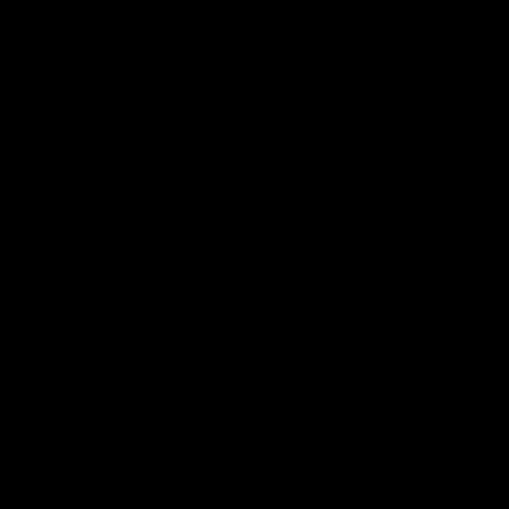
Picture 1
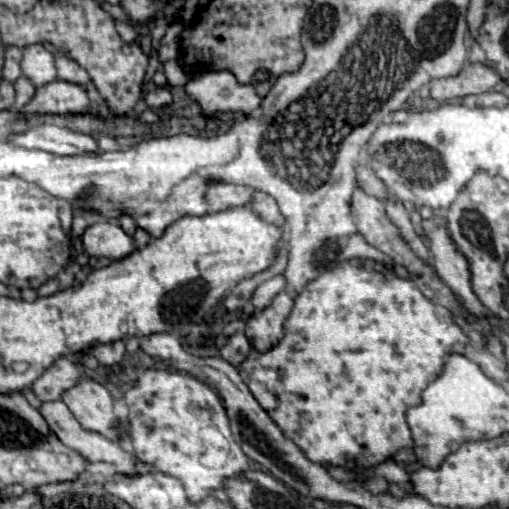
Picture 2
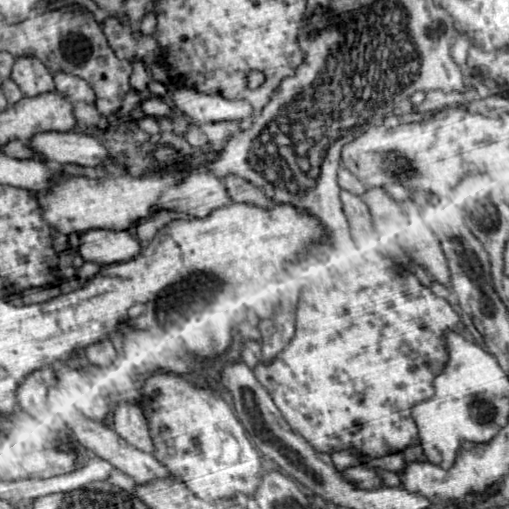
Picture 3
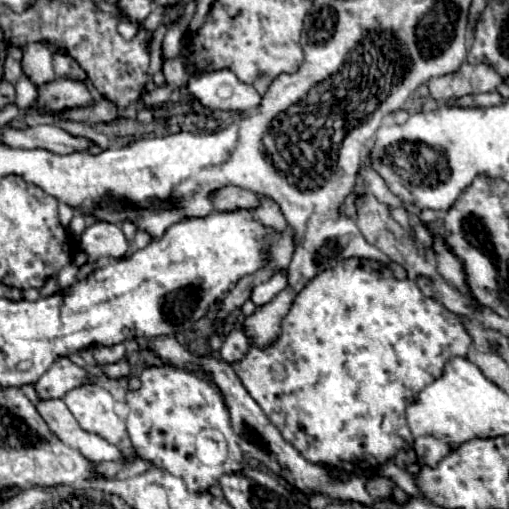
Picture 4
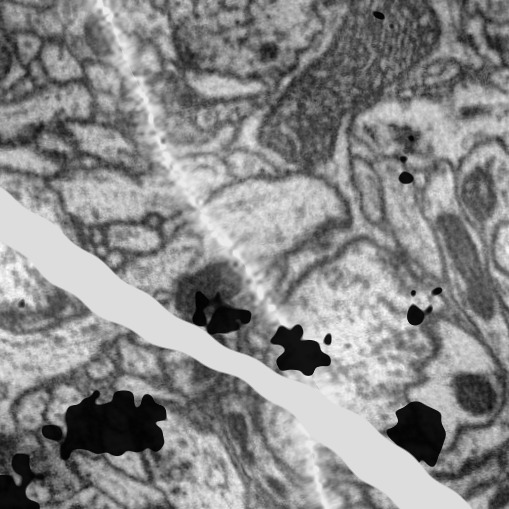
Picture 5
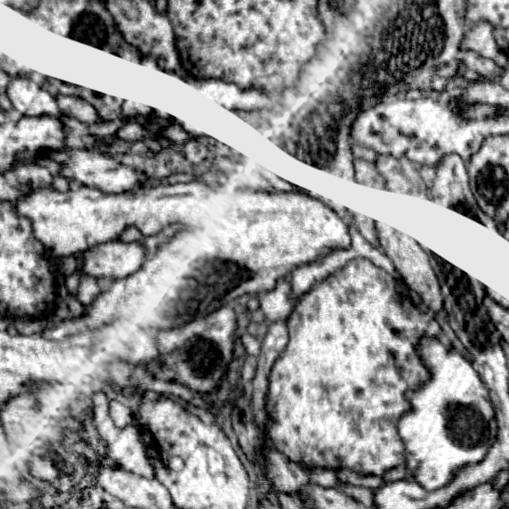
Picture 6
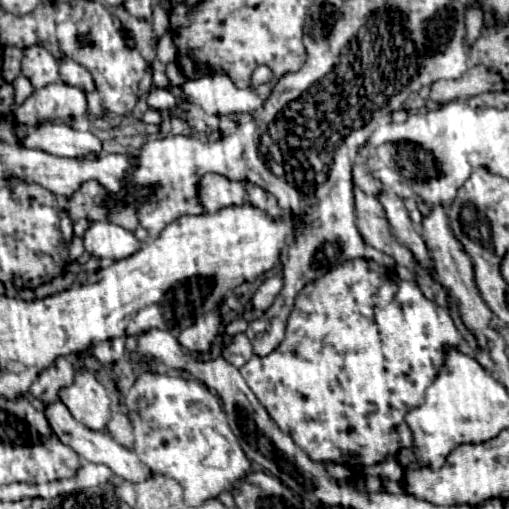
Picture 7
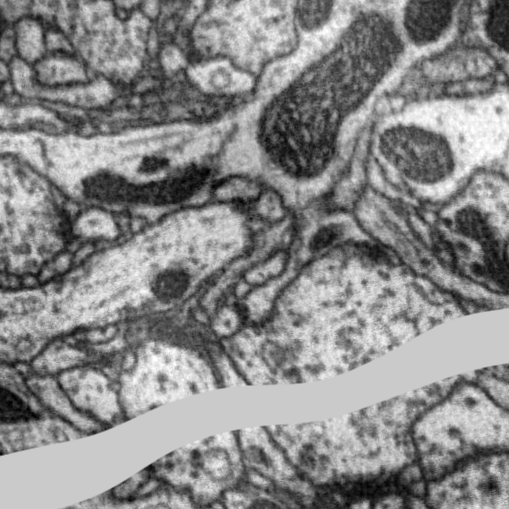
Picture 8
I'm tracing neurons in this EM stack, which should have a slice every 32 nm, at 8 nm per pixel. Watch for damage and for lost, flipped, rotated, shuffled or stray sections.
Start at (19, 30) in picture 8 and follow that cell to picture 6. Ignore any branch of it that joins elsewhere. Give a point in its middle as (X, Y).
(28, 98)

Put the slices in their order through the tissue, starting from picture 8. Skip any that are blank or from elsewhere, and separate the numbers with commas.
8, 4, 2, 7, 3, 5, 6

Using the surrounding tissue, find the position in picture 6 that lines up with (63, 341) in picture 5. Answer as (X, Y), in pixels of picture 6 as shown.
(56, 344)

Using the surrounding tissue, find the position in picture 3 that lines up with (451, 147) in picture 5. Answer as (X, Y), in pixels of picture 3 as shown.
(439, 175)

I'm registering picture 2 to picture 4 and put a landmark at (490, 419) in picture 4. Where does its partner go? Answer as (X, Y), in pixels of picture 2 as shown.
(490, 419)

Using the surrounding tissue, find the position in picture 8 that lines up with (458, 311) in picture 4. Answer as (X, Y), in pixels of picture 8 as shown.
(451, 288)

